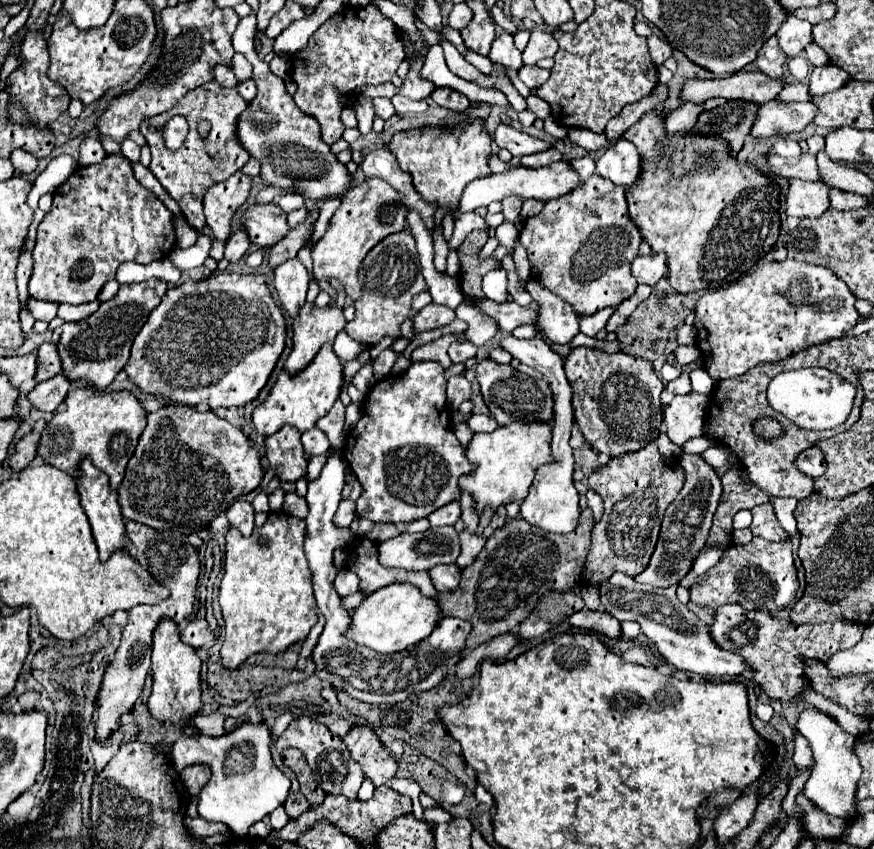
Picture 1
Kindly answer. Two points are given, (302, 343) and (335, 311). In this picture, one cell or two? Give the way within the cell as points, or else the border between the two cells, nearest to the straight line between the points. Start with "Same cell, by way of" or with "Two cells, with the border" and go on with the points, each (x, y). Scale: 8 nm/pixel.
Same cell, by way of (324, 331)

